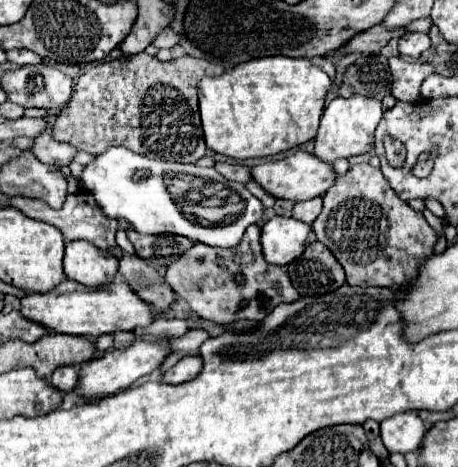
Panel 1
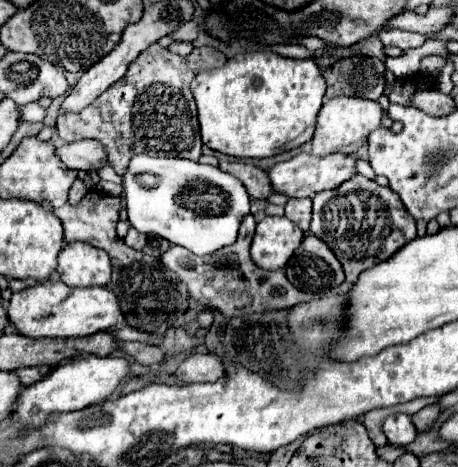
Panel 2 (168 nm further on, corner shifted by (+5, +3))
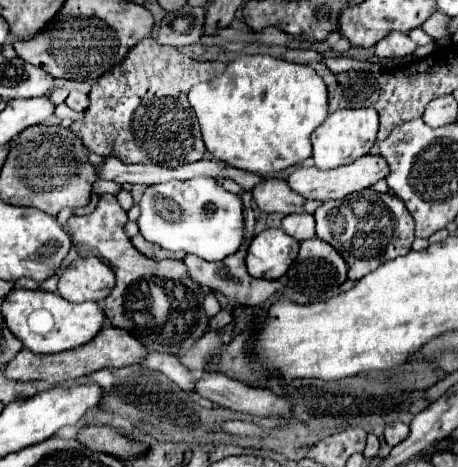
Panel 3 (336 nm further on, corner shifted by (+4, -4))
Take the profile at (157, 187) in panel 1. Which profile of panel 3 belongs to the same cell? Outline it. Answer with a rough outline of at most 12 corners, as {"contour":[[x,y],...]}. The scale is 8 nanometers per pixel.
{"contour":[[215,179],[147,187],[141,235],[207,261],[245,239]]}

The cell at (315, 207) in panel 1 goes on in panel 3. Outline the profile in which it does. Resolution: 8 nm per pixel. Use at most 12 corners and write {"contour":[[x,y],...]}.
{"contour":[[293,213],[281,229],[297,241],[315,237],[315,219]]}

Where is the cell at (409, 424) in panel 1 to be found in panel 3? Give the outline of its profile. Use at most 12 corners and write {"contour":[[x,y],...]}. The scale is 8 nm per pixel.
{"contour":[[405,423],[387,425],[385,443],[395,447],[409,435]]}

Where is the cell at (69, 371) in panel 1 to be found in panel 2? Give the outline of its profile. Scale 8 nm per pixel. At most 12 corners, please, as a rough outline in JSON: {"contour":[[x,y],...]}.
{"contour":[[48,366],[18,368],[20,376],[24,386],[42,380],[50,372]]}

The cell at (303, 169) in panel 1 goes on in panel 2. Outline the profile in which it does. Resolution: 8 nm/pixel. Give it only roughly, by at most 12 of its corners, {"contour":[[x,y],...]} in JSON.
{"contour":[[298,154],[268,170],[272,190],[312,198],[356,174],[354,156]]}

